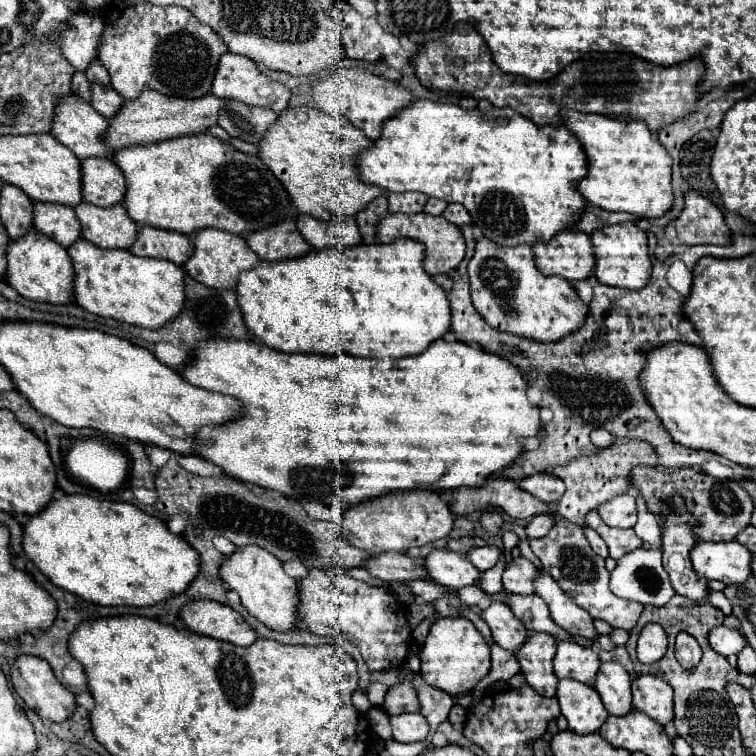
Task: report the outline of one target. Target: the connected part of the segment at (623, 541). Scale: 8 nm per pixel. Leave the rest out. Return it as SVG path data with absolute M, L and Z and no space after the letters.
M594 509L586 513L586 525L592 527L606 541L612 559L620 559L622 555L626 555L626 553L630 553L642 545L642 541L636 537L636 533L632 529L608 527L606 523L602 523L598 511L594 511Z

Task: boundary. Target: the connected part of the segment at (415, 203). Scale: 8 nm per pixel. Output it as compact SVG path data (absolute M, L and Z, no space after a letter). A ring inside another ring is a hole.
M390 193L388 197L388 211L394 213L420 213L426 205L424 193Z

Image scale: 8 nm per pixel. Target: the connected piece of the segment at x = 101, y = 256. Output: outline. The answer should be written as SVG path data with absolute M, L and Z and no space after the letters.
M84 239L72 243L66 251L74 263L74 299L88 313L156 329L182 309L184 271L172 261L136 257L126 249L102 249Z

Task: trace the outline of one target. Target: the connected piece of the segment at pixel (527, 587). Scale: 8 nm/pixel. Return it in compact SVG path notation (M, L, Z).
M512 557L510 563L506 565L504 573L502 573L502 583L504 589L510 593L520 593L520 595L528 595L534 593L532 589L532 579L534 573L538 569L524 557Z

